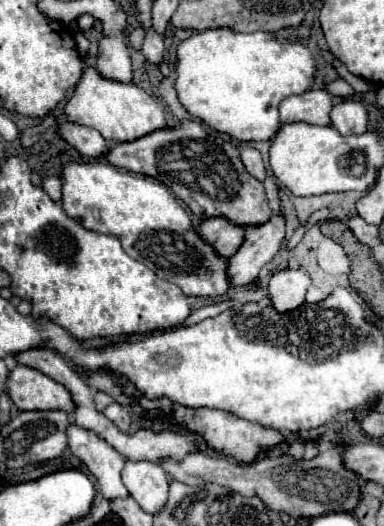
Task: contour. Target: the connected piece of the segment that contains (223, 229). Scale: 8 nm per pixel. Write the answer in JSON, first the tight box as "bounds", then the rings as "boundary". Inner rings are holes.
{"bounds":[196,217,246,257],"boundary":[[[226,217],[204,219],[202,225],[196,227],[196,231],[218,251],[218,255],[224,257],[232,257],[244,243],[244,235],[246,235],[244,225],[236,225]]]}

